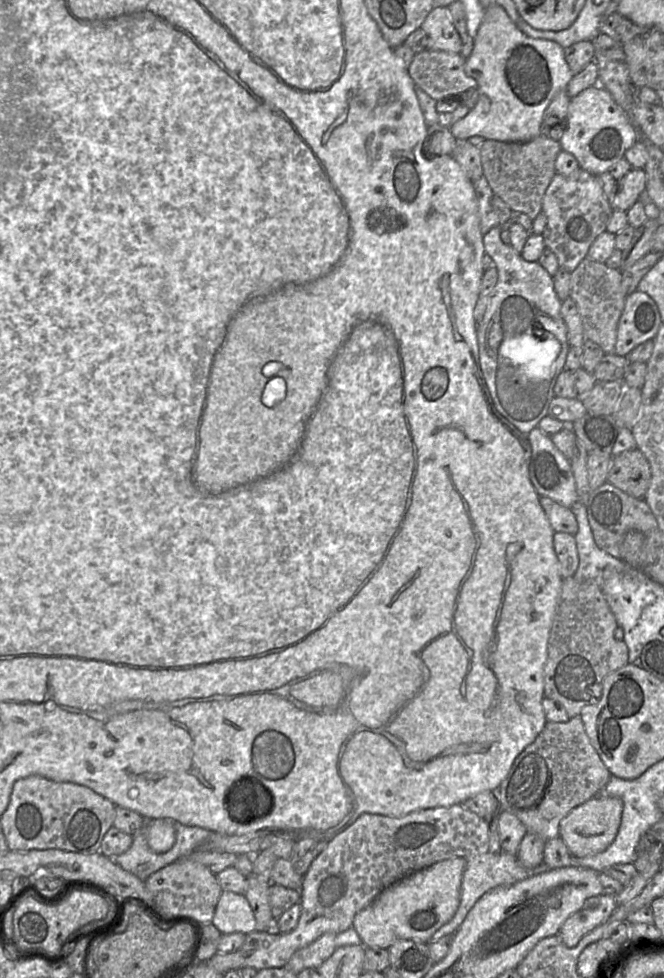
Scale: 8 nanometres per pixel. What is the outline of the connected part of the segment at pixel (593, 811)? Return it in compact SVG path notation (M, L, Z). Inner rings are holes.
M597 795L575 807L560 822L559 834L576 857L587 857L604 851L615 840L621 825L623 801L618 797Z

